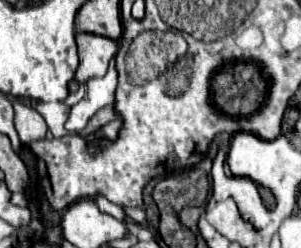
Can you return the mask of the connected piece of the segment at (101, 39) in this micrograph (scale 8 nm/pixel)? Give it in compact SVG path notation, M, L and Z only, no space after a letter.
M88 32L76 34L76 46L80 58L80 64L76 68L78 82L86 82L94 76L104 76L110 60L118 50L116 40L110 40L106 36L94 36Z

